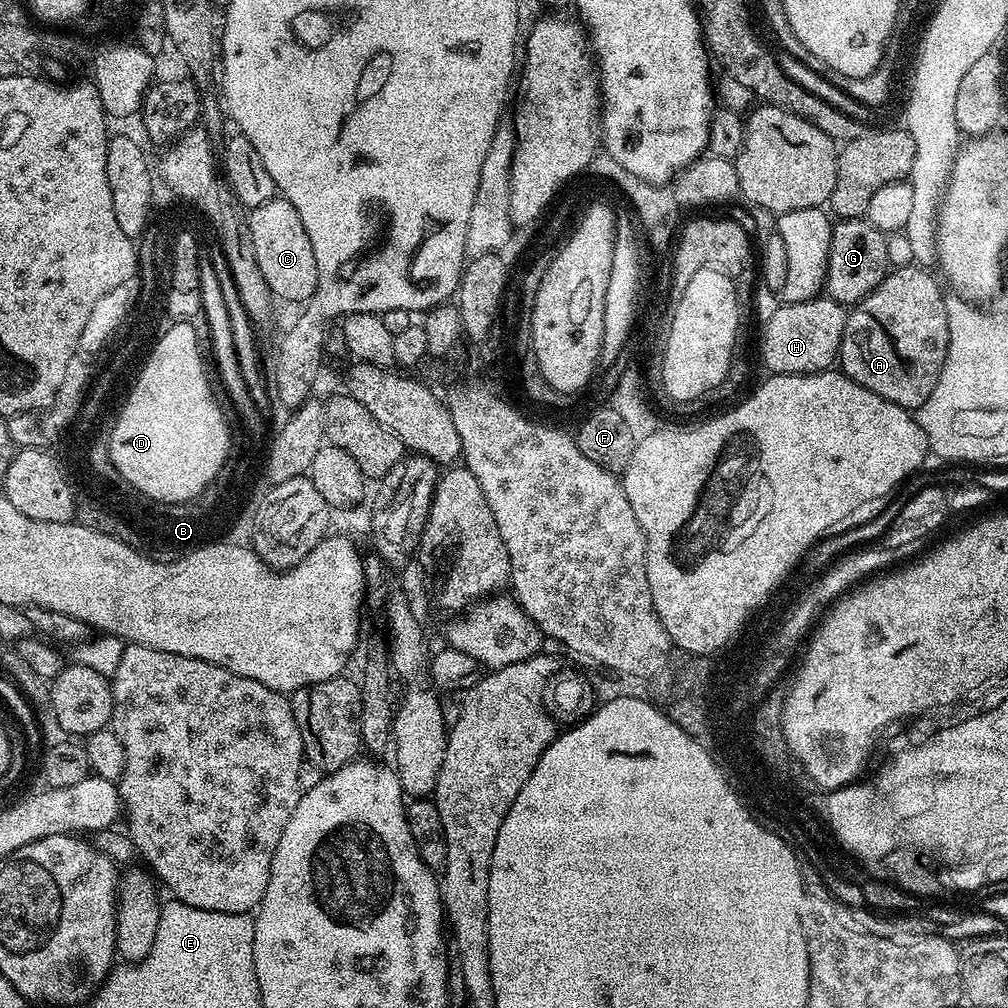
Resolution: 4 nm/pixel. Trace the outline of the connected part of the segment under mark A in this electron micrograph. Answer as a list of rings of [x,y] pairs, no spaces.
[[[920,266],[889,271],[884,281],[848,312],[848,321],[840,336],[839,371],[849,376],[855,384],[898,406],[909,410],[920,408],[936,388],[946,362],[948,319],[944,297],[941,281],[931,271]]]

